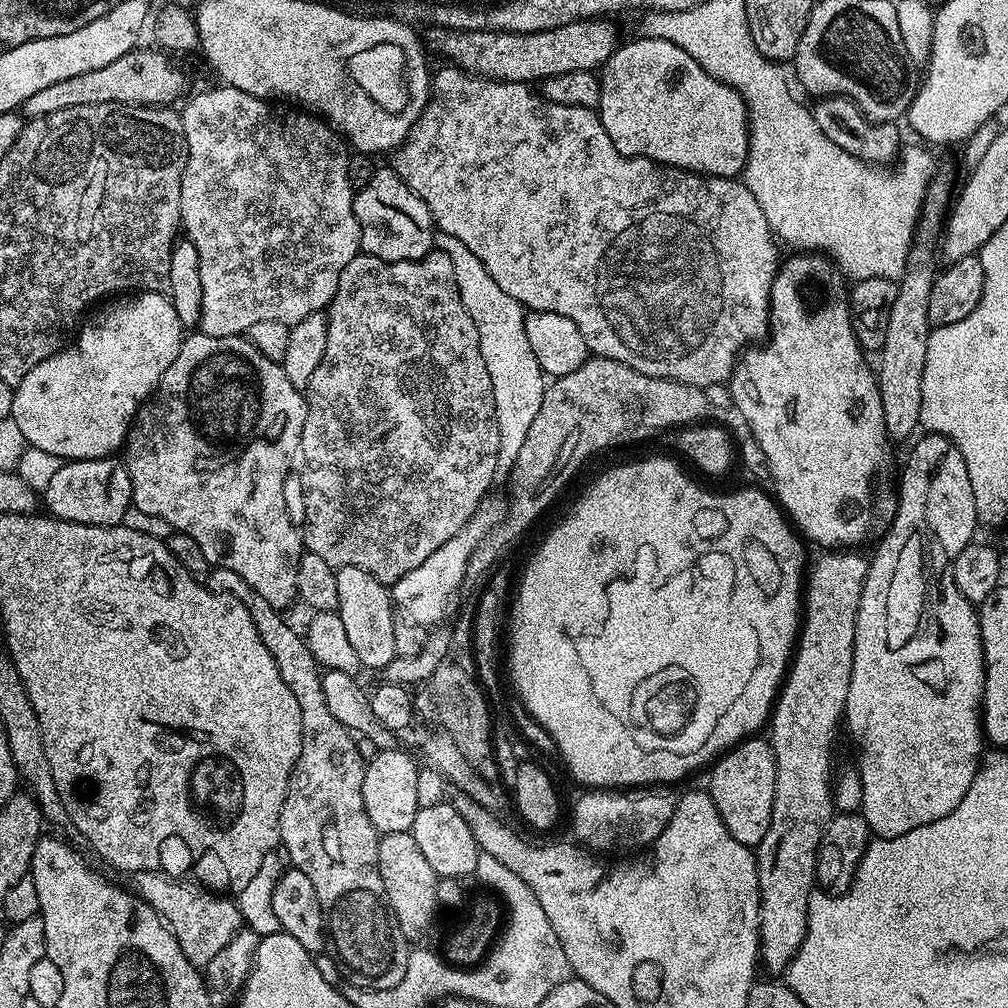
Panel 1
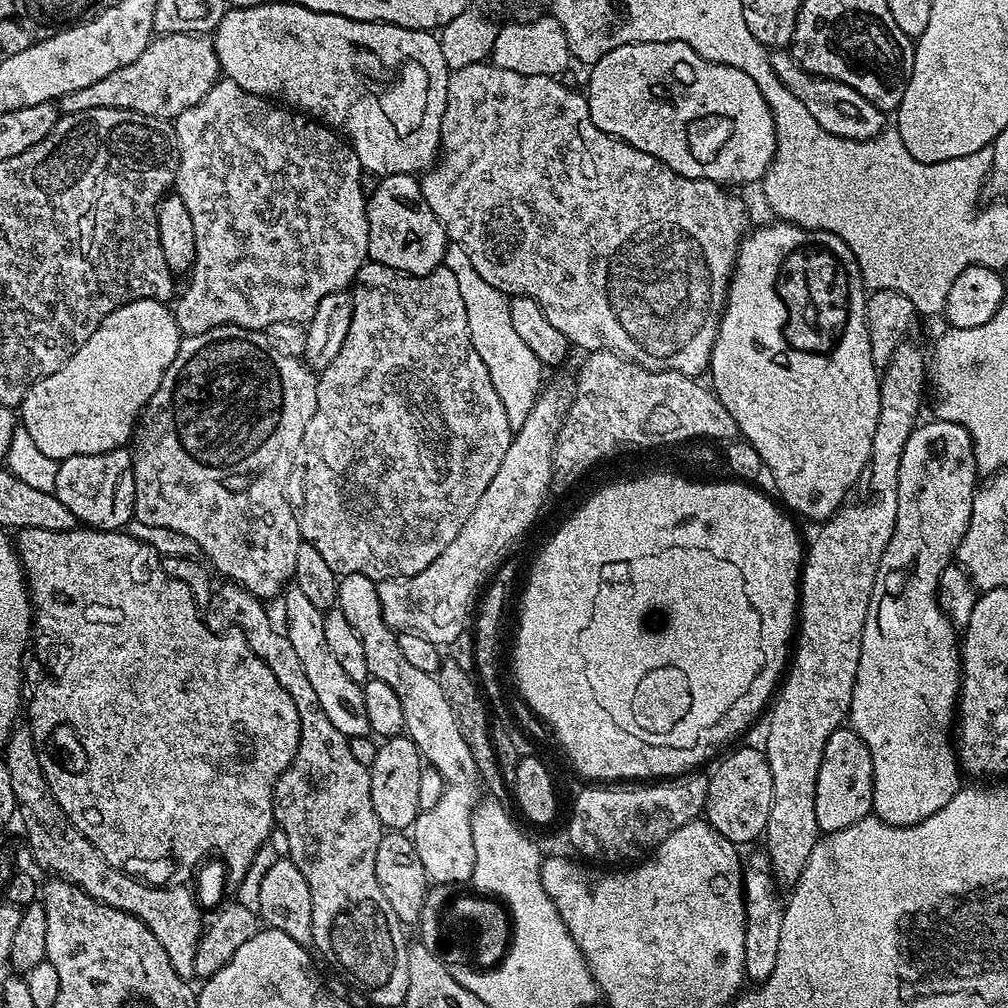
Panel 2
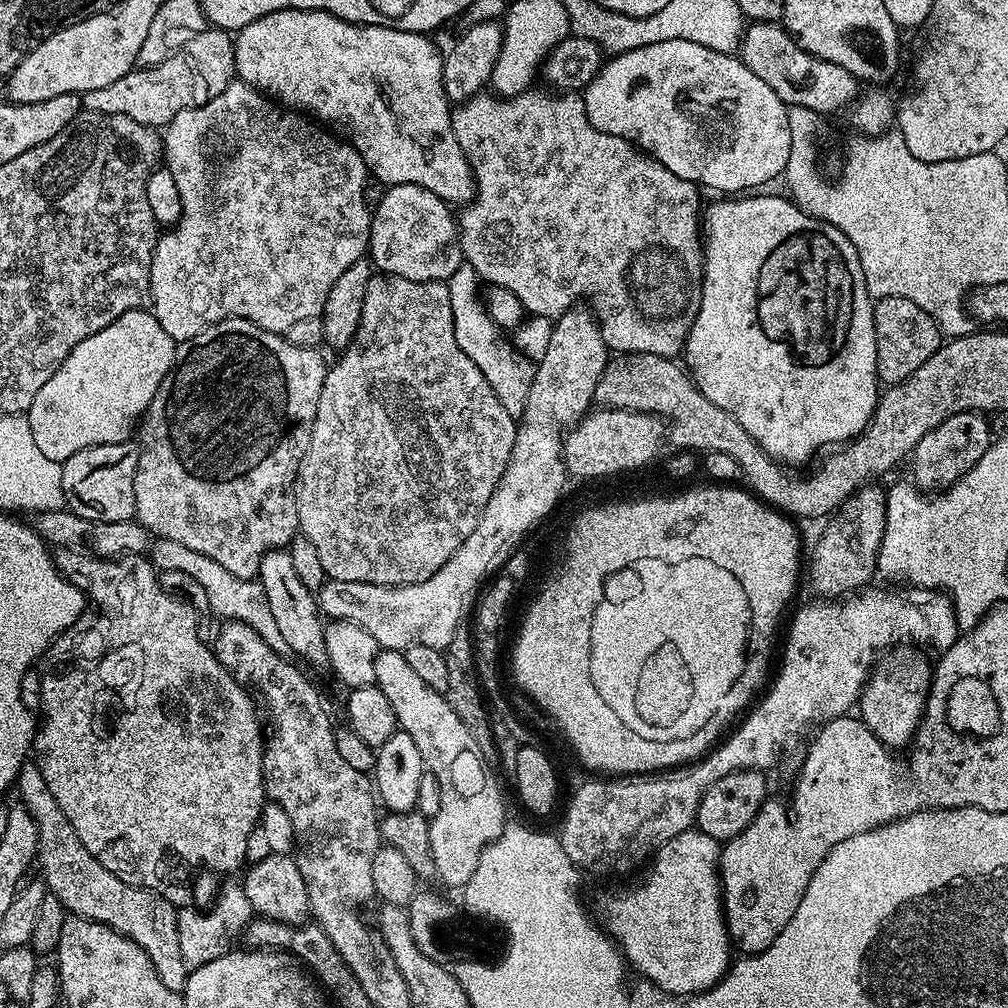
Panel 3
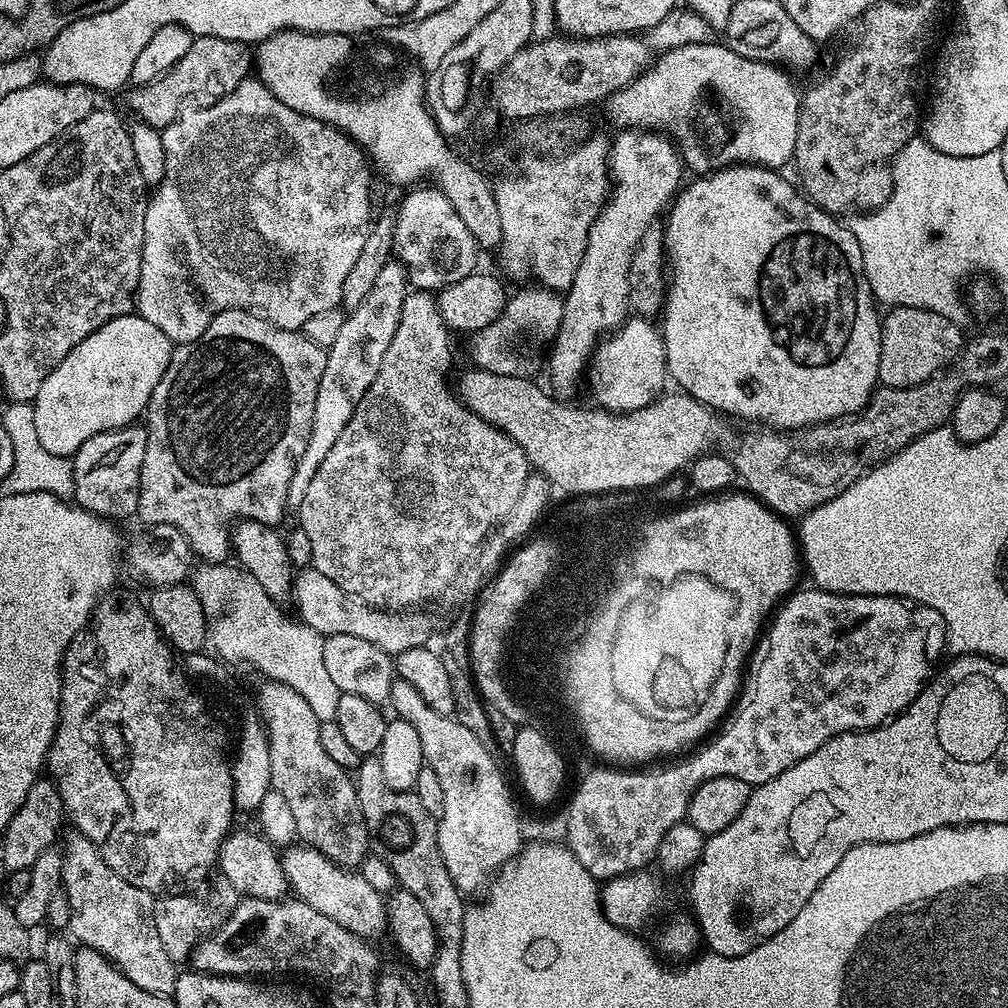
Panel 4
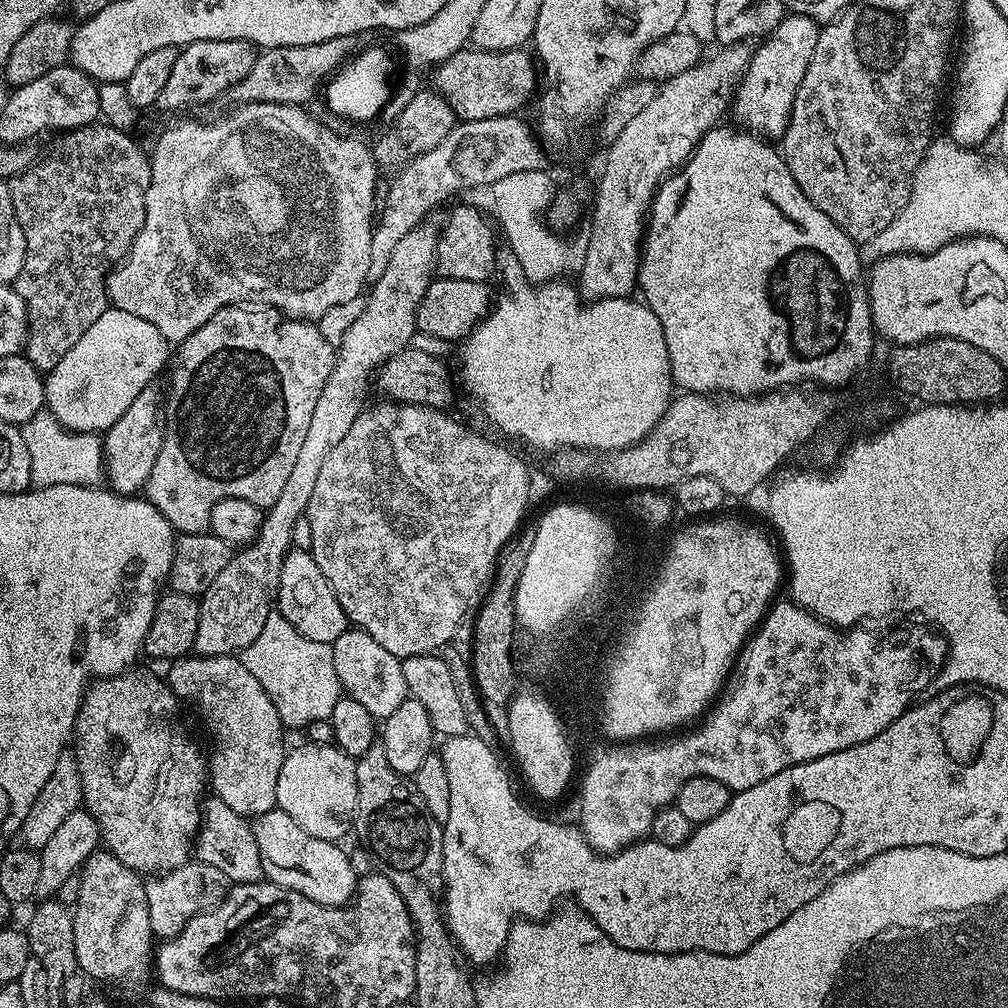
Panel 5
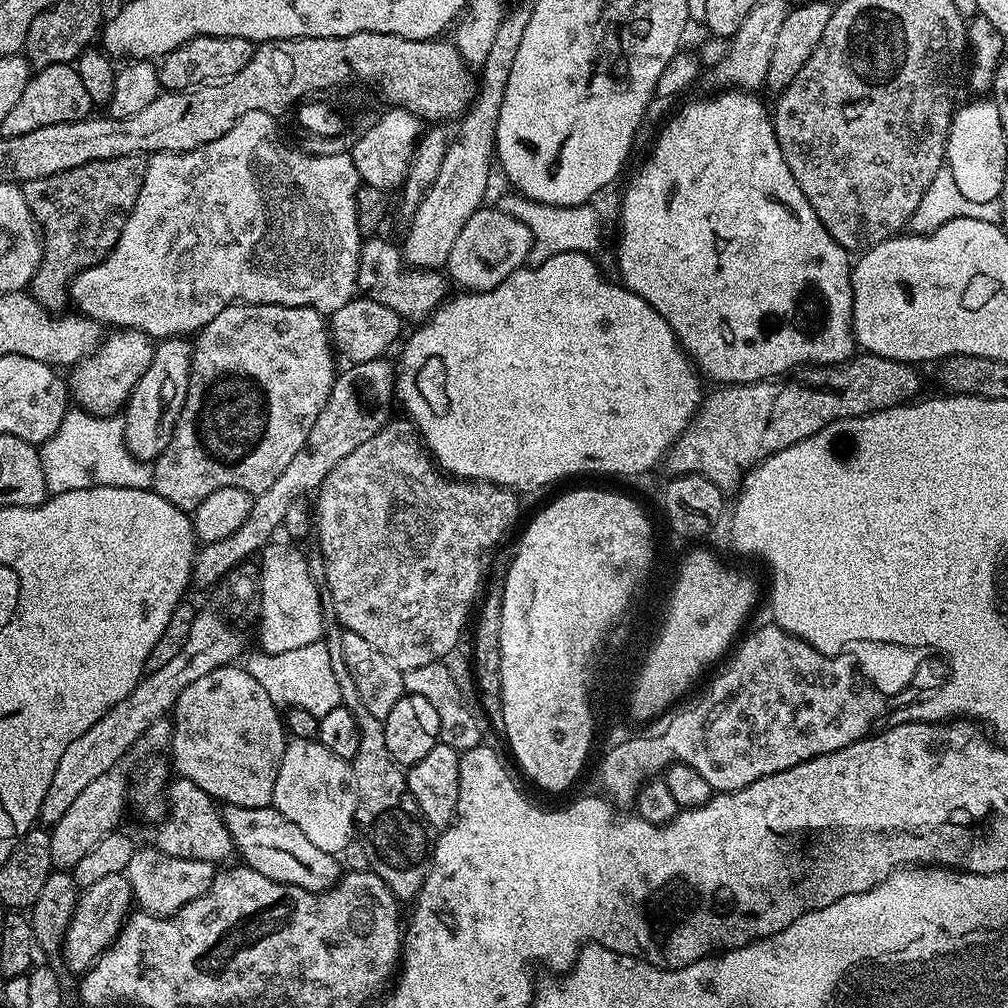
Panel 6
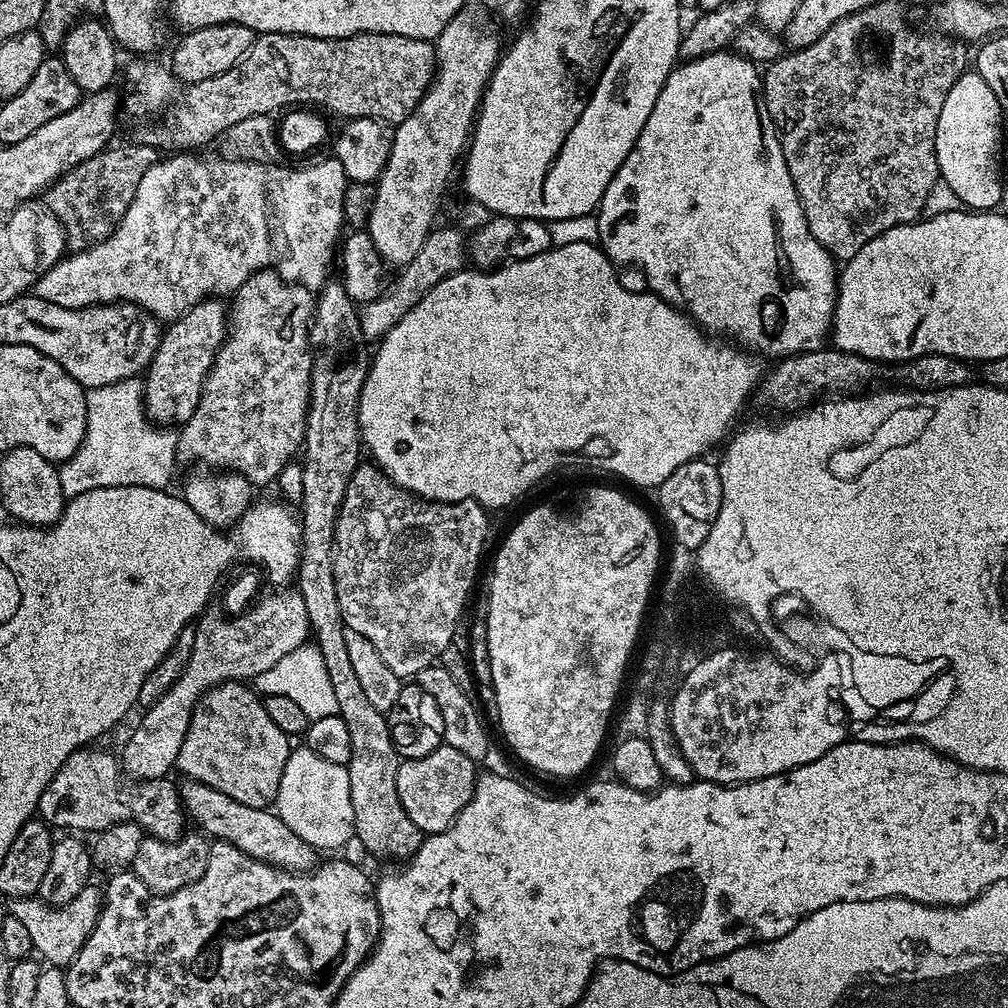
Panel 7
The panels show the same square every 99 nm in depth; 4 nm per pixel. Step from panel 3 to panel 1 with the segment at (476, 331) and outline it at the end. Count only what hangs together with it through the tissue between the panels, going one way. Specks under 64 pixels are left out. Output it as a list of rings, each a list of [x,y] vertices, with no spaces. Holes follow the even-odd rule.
[[[437,231],[434,248],[446,254],[454,265],[454,282],[458,282],[462,306],[466,306],[466,314],[470,314],[470,318],[474,318],[474,326],[478,326],[478,346],[482,350],[482,362],[486,362],[486,374],[490,374],[494,414],[498,422],[498,466],[494,466],[494,481],[507,481],[516,465],[518,450],[522,450],[522,442],[526,442],[526,430],[530,430],[538,415],[538,406],[542,406],[546,387],[544,371],[538,366],[538,358],[534,358],[534,350],[530,350],[530,341],[526,338],[526,309],[510,298],[494,278],[490,278],[490,270],[486,270],[486,266],[482,266],[478,257],[462,246],[458,238],[450,238],[450,234]]]

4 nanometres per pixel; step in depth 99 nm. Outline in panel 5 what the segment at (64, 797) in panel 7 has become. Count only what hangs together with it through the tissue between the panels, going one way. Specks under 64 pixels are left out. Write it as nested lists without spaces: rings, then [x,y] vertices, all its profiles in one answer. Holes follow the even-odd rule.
[[[215,794],[203,801],[200,828],[194,841],[194,856],[201,864],[218,866],[218,870],[222,870],[232,884],[254,884],[264,876],[262,858],[258,854],[258,844],[254,842],[249,817],[230,810],[230,806],[226,806],[226,802]]]

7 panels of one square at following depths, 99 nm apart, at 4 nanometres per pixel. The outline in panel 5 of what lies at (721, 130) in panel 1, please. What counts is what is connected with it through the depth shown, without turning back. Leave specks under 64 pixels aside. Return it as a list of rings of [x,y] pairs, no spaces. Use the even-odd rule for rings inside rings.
[[[795,14],[785,15],[784,21],[771,32],[763,41],[762,48],[756,48],[752,53],[752,60],[744,72],[739,84],[736,85],[736,94],[730,105],[731,115],[736,115],[735,123],[741,129],[747,130],[761,138],[783,137],[788,125],[788,115],[794,106],[794,94],[798,94],[798,86],[802,86],[802,78],[806,75],[806,66],[810,66],[810,54],[814,54],[814,46],[818,46],[820,28],[817,21],[808,16]]]

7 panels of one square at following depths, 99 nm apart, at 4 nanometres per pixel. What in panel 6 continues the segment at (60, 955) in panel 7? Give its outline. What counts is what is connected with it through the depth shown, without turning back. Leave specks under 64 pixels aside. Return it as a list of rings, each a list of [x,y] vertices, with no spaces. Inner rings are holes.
[[[110,872],[106,878],[94,882],[94,886],[83,889],[79,893],[72,921],[64,935],[62,957],[64,956],[65,966],[76,972],[75,974],[87,972],[92,963],[112,945],[128,919],[133,904],[132,887],[127,875],[119,872]]]

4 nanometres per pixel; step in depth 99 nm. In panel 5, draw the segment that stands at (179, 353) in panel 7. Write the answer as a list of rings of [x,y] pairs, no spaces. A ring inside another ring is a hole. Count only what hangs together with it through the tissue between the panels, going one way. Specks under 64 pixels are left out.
[[[155,383],[148,384],[146,390],[134,398],[126,414],[122,414],[122,418],[118,418],[118,422],[114,422],[114,426],[110,426],[102,436],[106,484],[121,496],[137,495],[147,485],[150,470],[154,470],[154,458],[158,458],[158,450],[162,450],[166,396],[156,387]]]

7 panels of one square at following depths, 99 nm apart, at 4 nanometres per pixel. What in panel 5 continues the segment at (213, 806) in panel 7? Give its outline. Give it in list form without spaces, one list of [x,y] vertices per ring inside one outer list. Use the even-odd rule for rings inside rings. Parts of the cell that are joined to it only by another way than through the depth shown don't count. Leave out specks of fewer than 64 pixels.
[[[273,810],[271,812],[267,812],[266,814],[262,814],[261,816],[255,817],[251,821],[252,825],[252,833],[254,834],[254,842],[258,844],[258,854],[262,858],[262,870],[264,871],[264,876],[267,877],[269,881],[273,884],[277,884],[278,886],[282,886],[283,888],[289,888],[290,890],[294,890],[298,894],[302,894],[306,898],[310,898],[314,902],[318,902],[322,906],[326,906],[327,908],[341,908],[343,904],[348,903],[349,900],[352,899],[356,885],[358,883],[358,878],[354,874],[354,866],[350,866],[350,858],[348,857],[348,852],[345,849],[340,849],[341,845],[334,840],[323,840],[322,838],[316,838],[312,834],[308,834],[306,830],[302,828],[302,826],[296,824],[293,818],[290,818],[289,814],[281,812],[279,810]]]

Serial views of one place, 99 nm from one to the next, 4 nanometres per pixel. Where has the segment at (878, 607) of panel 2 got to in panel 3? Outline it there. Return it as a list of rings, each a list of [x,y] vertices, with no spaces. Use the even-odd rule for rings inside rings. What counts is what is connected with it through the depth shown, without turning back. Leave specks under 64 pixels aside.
[[[976,410],[959,412],[946,418],[942,426],[934,426],[934,430],[930,430],[930,434],[926,434],[922,442],[918,442],[918,446],[912,451],[910,457],[913,476],[911,479],[917,488],[921,490],[947,489],[957,480],[961,480],[975,466],[978,458],[986,454],[988,445],[994,440],[994,436],[988,433],[987,422],[983,419],[987,420]],[[896,646],[873,667],[867,684],[858,701],[858,716],[864,725],[889,749],[897,750],[911,745],[920,717],[924,714],[924,703],[928,701],[928,690],[932,686],[933,665],[916,646]]]

